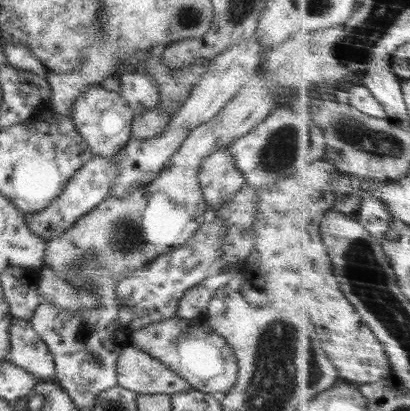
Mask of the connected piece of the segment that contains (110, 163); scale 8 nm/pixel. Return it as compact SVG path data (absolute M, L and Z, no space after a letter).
M94 155L91 160L86 160L85 164L78 168L74 176L65 184L62 192L46 208L38 212L25 213L23 217L30 232L41 236L46 241L60 237L65 229L70 228L81 215L96 208L109 195L117 179L118 171L114 166L116 163L114 158L115 156L107 159Z

